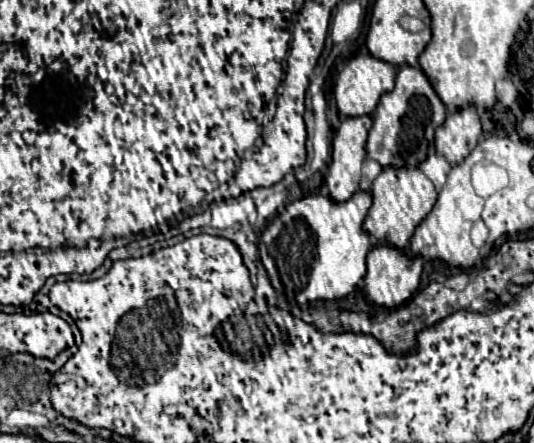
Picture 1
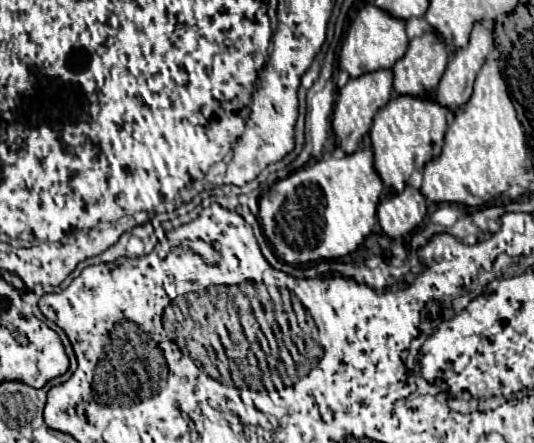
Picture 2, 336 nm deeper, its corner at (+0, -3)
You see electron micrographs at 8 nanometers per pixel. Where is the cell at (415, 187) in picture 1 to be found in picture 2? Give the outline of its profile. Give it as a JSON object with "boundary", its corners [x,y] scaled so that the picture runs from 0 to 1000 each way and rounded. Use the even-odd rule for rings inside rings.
{"boundary":[[[764,212],[734,217],[730,230],[708,248],[693,289],[693,321],[704,388],[730,433],[749,433],[779,379],[790,379],[801,361],[824,348],[839,253],[835,239],[820,239],[809,221],[768,221]]]}

